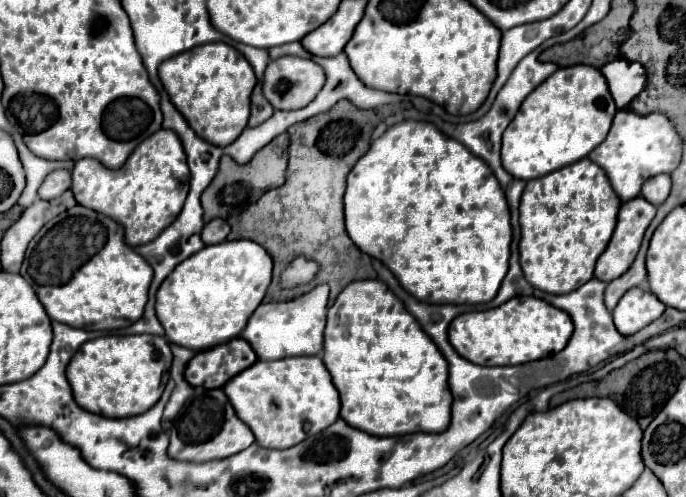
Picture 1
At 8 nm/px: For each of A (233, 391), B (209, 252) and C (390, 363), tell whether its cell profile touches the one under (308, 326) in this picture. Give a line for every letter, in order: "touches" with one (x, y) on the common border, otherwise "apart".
A: touches (288, 357)
B: touches (250, 317)
C: touches (324, 331)

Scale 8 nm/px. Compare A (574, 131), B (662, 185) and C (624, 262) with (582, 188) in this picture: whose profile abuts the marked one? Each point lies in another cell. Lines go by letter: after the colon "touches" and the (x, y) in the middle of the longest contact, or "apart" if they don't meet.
A: touches (557, 168)
B: apart
C: touches (609, 240)

